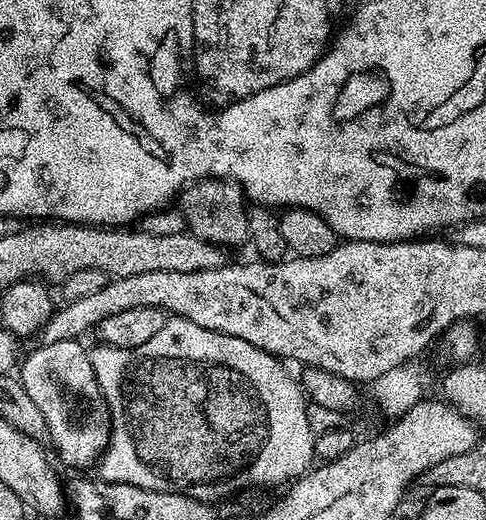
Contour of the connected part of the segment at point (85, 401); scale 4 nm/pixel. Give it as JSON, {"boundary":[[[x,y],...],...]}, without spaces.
{"boundary":[[[79,339],[69,341],[53,341],[53,345],[36,346],[31,356],[22,360],[18,368],[18,378],[23,380],[25,393],[37,404],[37,409],[45,417],[49,441],[55,445],[56,451],[71,467],[87,467],[98,464],[111,440],[111,412],[97,383],[97,373],[93,373],[91,356],[88,348],[82,347]]]}

